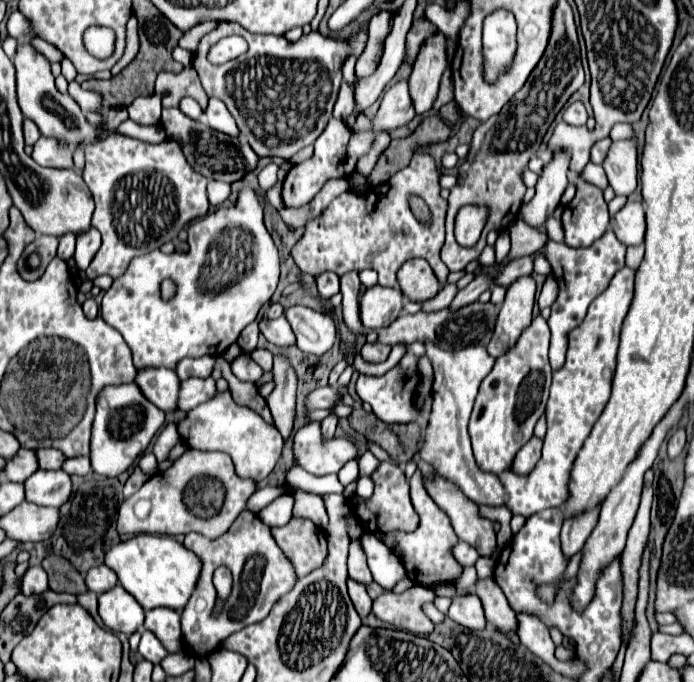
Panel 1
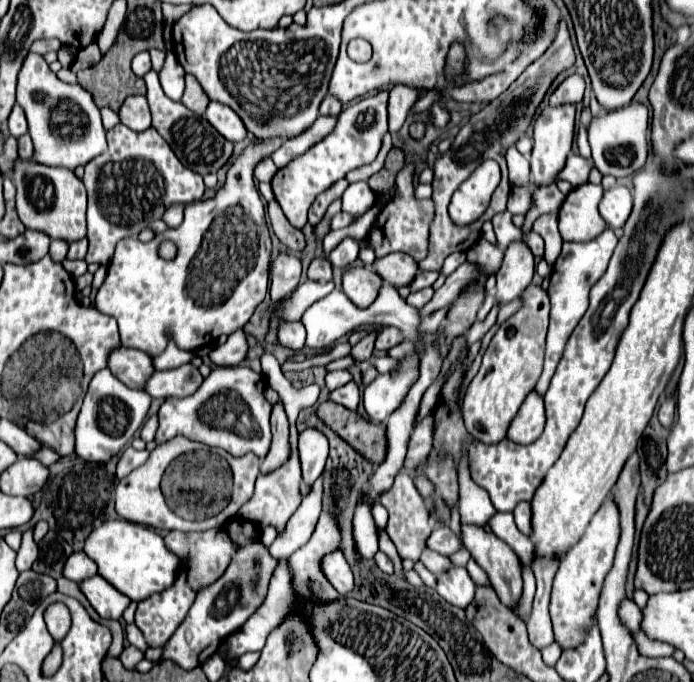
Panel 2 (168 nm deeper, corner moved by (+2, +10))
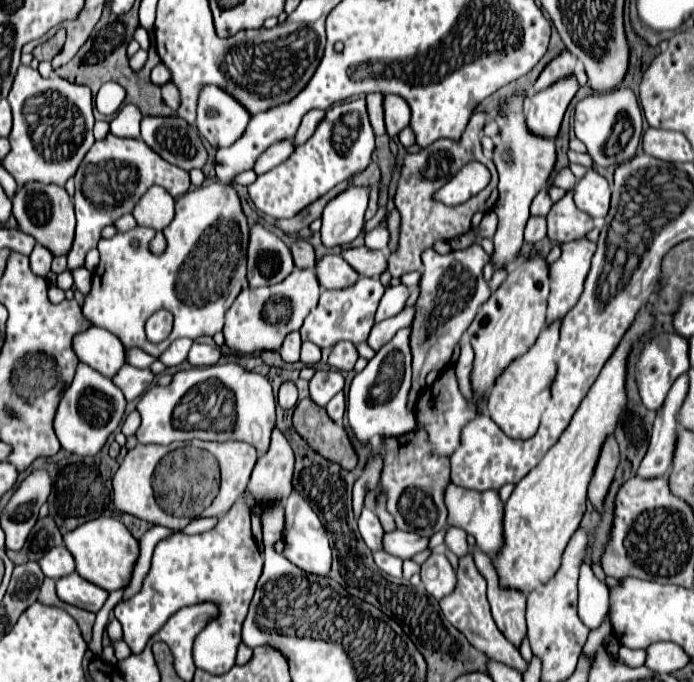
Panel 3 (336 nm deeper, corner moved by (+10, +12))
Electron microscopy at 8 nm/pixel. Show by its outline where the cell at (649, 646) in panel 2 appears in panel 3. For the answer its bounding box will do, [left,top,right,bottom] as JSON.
[618,646,646,666]

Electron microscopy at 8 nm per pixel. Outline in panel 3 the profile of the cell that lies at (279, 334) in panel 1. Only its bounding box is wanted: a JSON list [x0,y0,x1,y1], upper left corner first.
[280,332,300,362]

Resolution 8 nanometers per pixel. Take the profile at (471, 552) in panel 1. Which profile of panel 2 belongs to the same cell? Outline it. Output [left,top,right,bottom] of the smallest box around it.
[426,526,462,556]

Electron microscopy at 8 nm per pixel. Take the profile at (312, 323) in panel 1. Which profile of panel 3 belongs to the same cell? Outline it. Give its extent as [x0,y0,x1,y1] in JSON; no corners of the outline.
[300,278,384,348]

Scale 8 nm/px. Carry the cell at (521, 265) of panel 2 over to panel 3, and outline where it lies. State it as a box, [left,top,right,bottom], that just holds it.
[492,94,556,270]

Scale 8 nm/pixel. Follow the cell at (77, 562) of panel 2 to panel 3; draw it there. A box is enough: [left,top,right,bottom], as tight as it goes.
[40,546,76,580]

